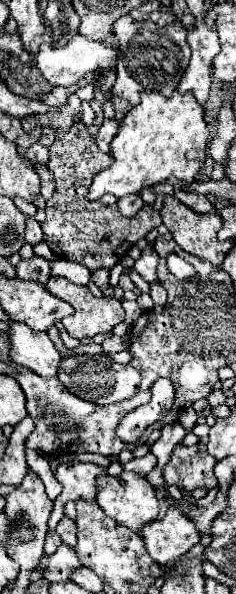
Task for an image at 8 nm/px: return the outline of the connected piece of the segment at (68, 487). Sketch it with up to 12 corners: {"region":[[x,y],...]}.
{"region":[[94,463],[58,465],[62,493],[54,501],[48,533],[64,517],[66,501],[94,501],[96,477]]}

